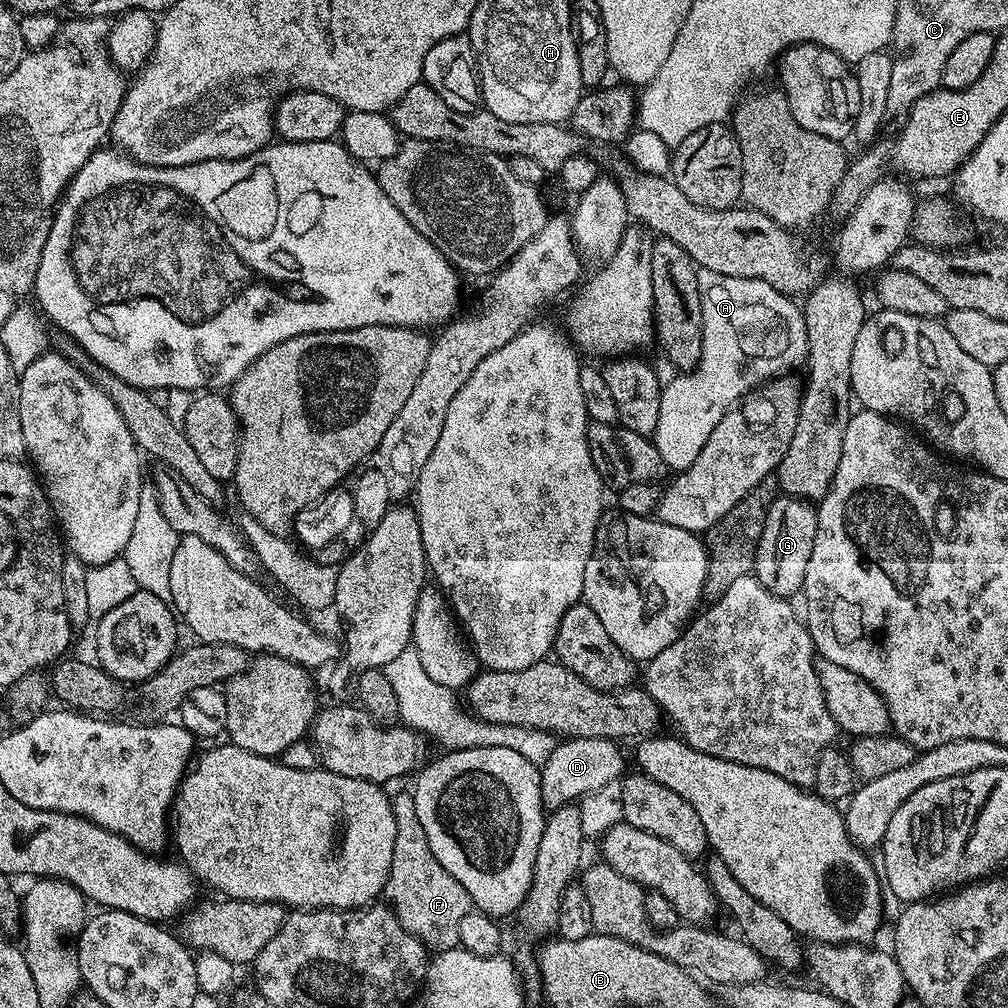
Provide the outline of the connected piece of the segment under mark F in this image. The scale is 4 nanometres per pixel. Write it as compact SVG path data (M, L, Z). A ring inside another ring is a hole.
M400 792L391 797L391 801L396 819L394 858L383 895L388 896L387 903L404 929L423 942L425 948L433 953L459 948L458 930L462 927L462 918L466 918L466 914L474 908L470 894L466 894L462 882L458 882L458 878L454 878L454 874L450 874L450 870L434 858L426 830L422 830L422 822L418 822L412 792Z

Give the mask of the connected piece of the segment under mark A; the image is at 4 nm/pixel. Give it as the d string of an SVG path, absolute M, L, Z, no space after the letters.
M700 268L696 273L698 290L702 302L702 354L698 366L691 372L676 374L672 381L660 389L658 426L654 443L658 454L662 454L665 469L689 468L698 458L698 450L706 446L710 430L722 422L722 418L733 407L739 405L749 392L759 389L765 382L783 377L791 368L796 368L808 359L806 322L801 305L793 297L783 296L770 282L758 278L734 278L726 274Z

